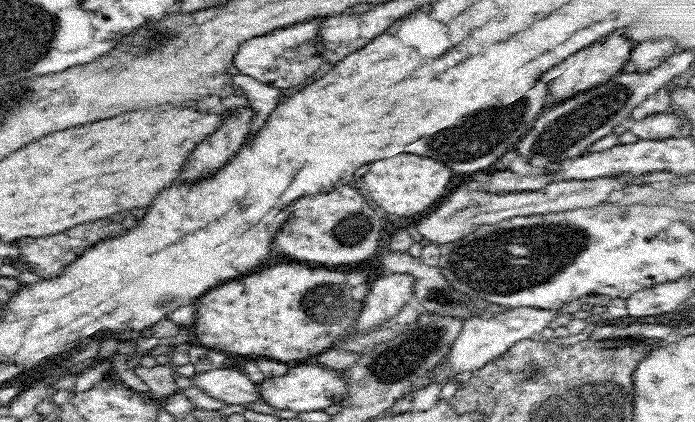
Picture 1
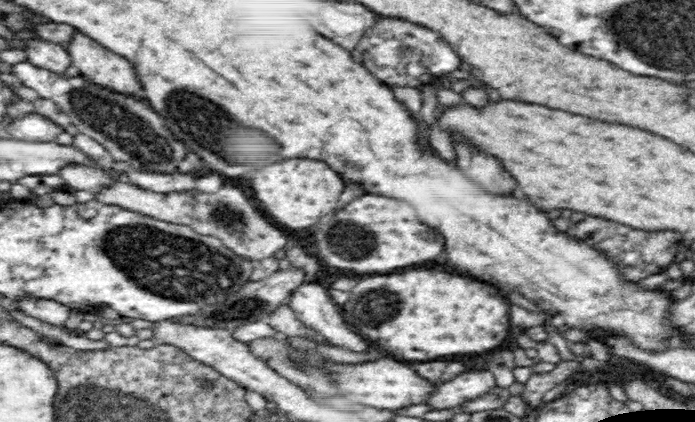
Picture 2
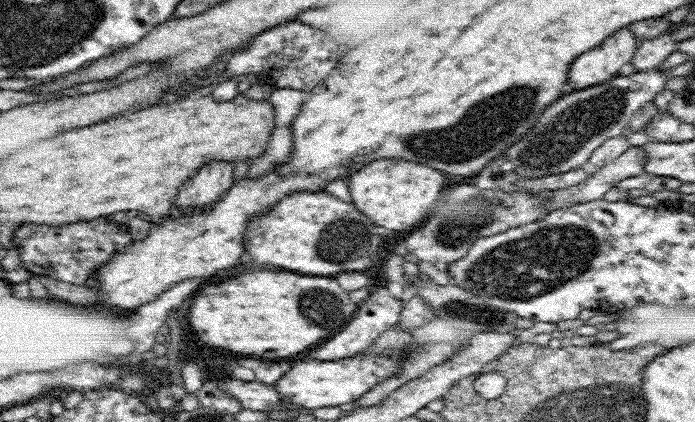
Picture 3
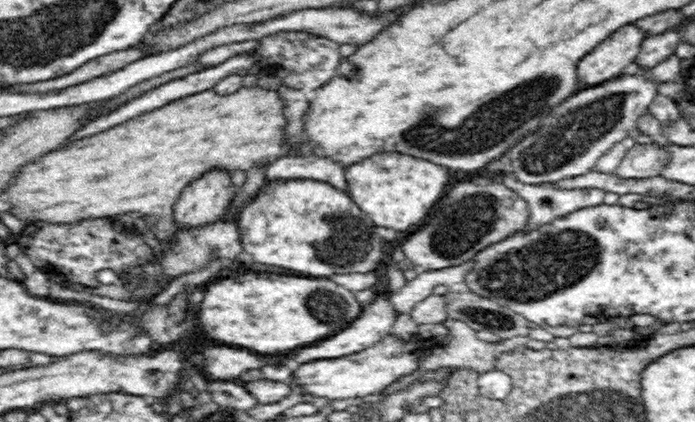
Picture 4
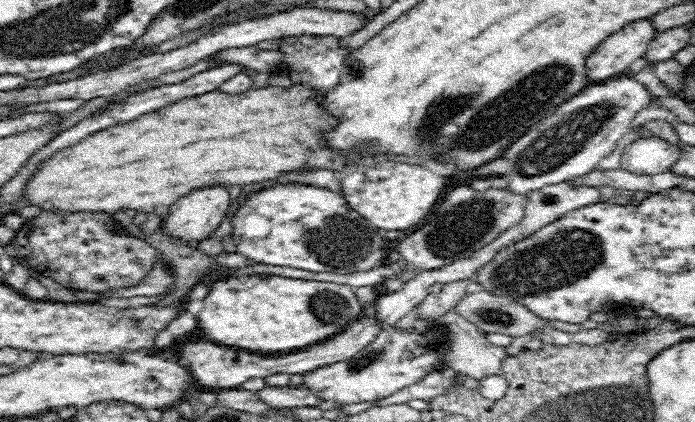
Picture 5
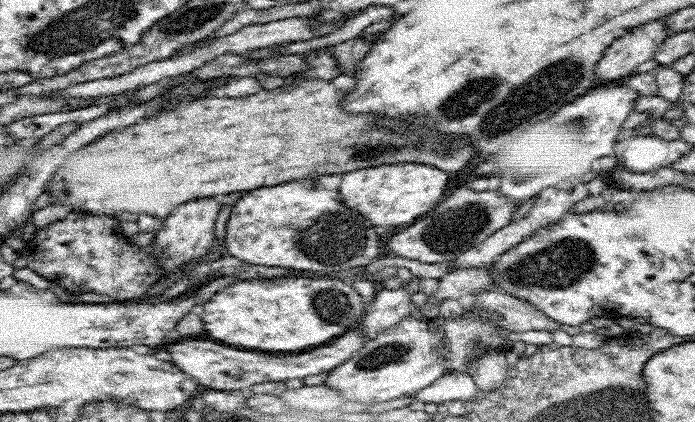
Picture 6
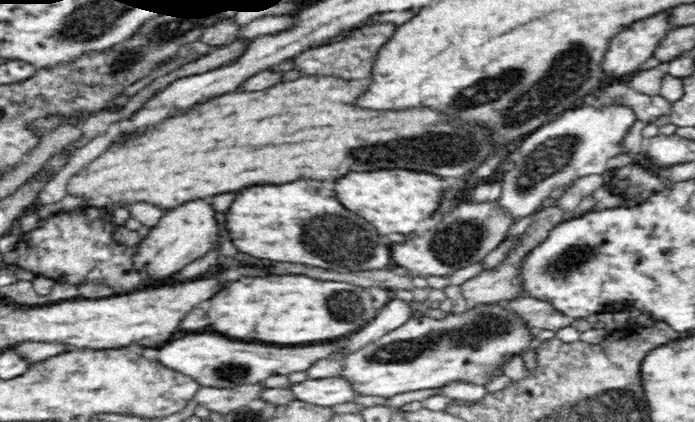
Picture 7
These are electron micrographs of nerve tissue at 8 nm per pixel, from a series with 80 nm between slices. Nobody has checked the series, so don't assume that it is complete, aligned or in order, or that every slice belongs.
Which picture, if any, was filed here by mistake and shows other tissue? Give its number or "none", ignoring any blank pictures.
none

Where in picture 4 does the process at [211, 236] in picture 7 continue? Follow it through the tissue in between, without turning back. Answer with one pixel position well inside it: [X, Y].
[205, 201]

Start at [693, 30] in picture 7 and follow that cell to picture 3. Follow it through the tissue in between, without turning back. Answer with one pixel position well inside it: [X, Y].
[653, 53]

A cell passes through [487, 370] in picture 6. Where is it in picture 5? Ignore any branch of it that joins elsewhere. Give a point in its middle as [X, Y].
[470, 355]

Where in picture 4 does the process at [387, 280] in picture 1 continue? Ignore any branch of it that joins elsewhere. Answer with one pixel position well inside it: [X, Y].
[377, 316]

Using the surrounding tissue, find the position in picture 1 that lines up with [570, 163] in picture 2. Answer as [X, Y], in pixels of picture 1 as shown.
[122, 168]

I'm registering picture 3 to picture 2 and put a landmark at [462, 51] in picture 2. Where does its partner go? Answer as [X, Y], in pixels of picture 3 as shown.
[232, 51]

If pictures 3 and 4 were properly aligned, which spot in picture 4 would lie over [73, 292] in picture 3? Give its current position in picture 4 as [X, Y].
[81, 290]

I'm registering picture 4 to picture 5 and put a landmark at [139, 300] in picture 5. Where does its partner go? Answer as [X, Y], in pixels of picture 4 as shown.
[145, 298]

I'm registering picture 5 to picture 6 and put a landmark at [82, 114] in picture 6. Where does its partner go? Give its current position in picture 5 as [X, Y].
[79, 112]

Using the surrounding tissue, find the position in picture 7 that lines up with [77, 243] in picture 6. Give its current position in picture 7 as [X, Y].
[70, 235]

